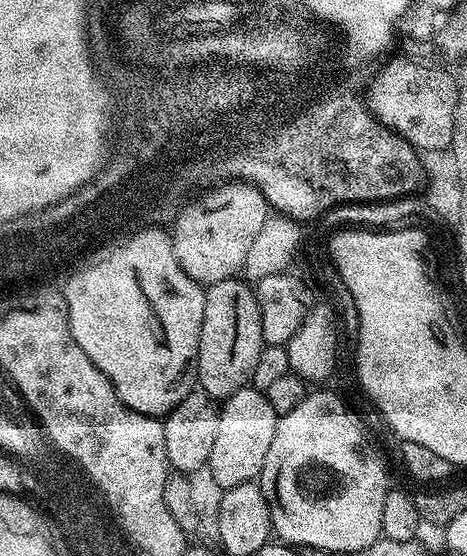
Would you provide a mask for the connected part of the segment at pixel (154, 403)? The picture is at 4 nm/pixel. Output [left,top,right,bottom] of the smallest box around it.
[66,226,205,417]

